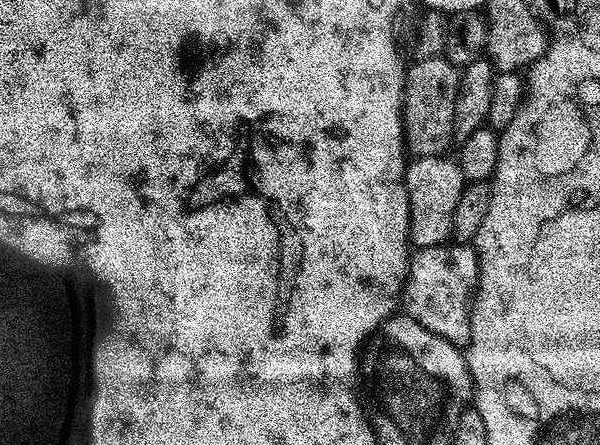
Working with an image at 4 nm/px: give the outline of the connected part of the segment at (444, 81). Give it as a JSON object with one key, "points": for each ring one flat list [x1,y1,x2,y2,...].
{"points":[[433,56,427,60,415,59,406,69,406,90,402,94,402,131,404,148,411,157,441,156,447,151,449,144,455,143,454,111,458,97,460,72,455,65,442,56]]}

